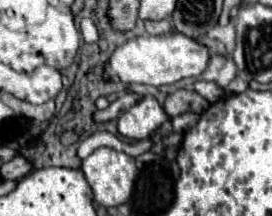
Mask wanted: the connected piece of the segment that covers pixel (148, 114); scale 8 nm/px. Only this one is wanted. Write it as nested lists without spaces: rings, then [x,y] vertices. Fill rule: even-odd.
[[[144,96],[138,104],[118,118],[118,132],[130,140],[148,138],[164,120],[168,120],[162,106],[152,96]]]

